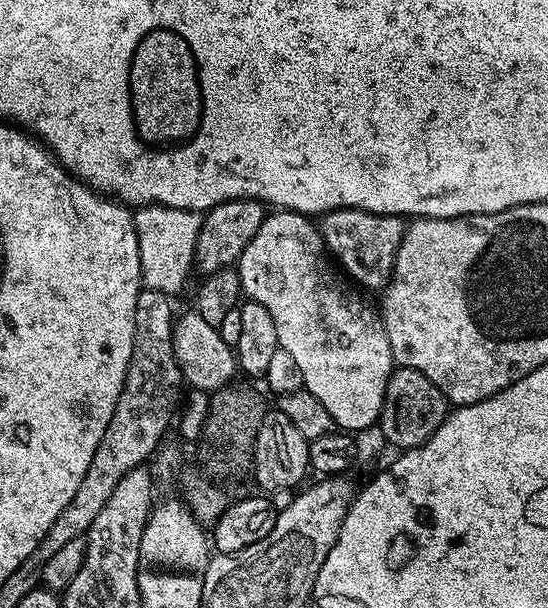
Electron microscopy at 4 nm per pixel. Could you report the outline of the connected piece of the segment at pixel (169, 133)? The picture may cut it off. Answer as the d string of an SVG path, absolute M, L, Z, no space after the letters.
M174 30L151 31L138 44L129 66L129 97L137 134L143 142L167 146L188 141L202 114L200 78L189 42Z

